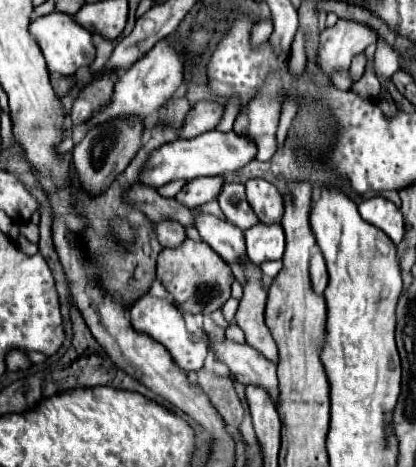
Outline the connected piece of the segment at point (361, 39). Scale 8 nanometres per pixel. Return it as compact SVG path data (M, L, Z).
M338 19L334 27L320 33L318 65L330 77L334 71L350 67L354 55L362 53L368 45L376 43L376 31L360 21Z

